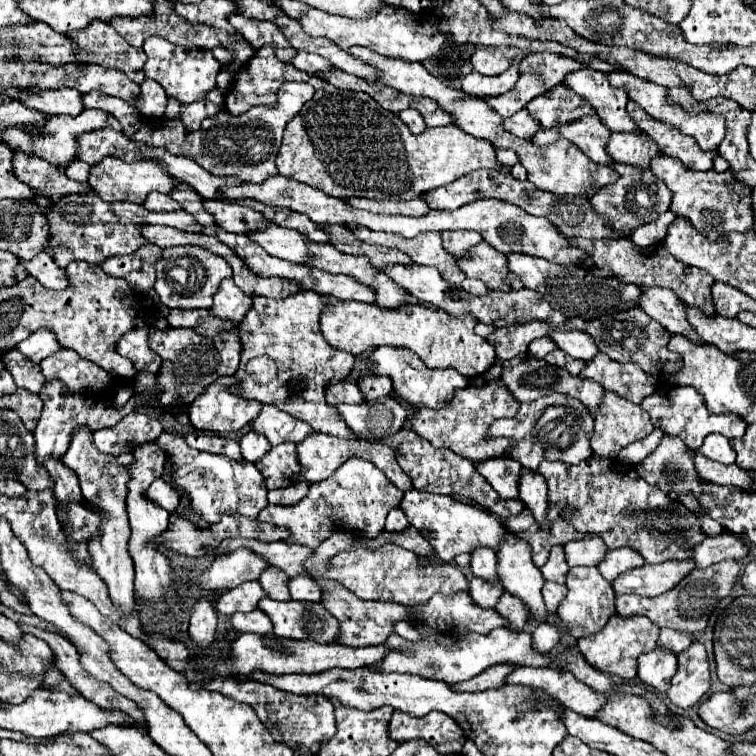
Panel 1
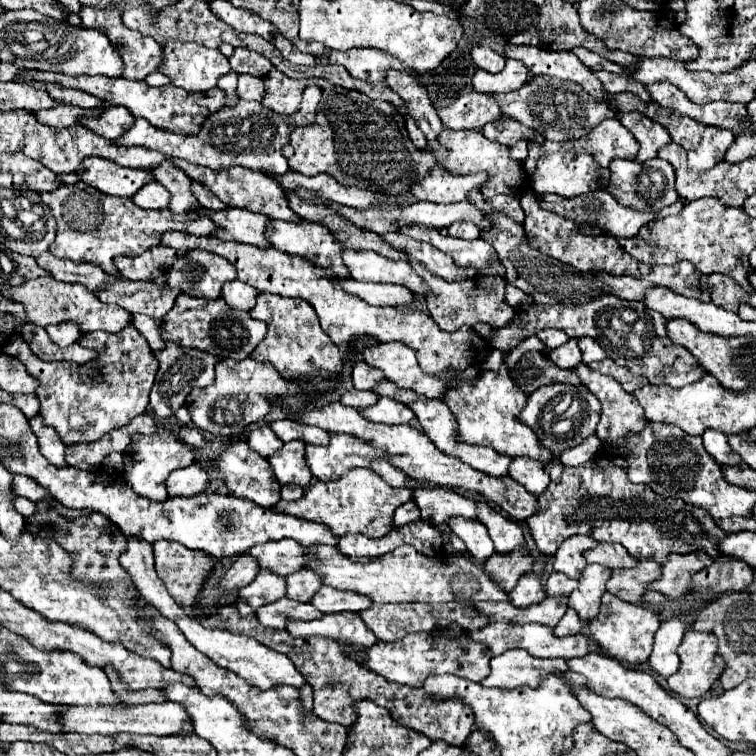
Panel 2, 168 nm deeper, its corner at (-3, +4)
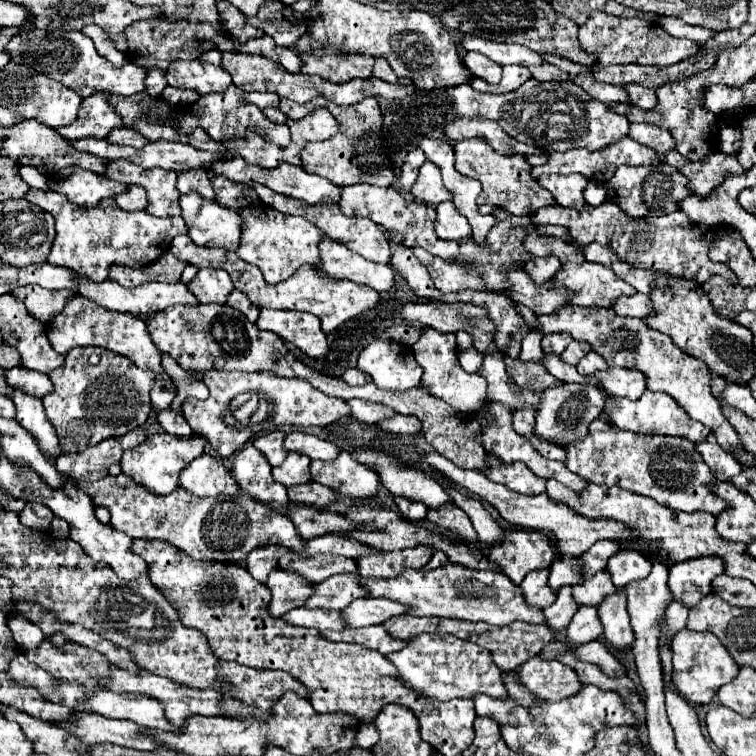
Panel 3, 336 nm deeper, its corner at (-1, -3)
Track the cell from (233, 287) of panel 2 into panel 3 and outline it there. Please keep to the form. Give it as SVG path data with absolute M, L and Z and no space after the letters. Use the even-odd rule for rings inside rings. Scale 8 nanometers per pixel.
M234 290L234 292L228 296L226 304L232 306L232 308L236 308L236 310L240 310L250 322L256 322L256 320L258 320L258 312L260 312L260 308L252 306L252 302L250 302L240 290Z

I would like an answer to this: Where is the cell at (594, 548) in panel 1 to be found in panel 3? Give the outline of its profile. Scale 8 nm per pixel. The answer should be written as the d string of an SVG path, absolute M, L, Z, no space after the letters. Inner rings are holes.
M620 550L616 556L612 556L608 560L606 570L610 572L610 576L614 580L614 586L622 590L628 582L646 578L650 566L652 566L652 562L644 554L632 552L632 550Z

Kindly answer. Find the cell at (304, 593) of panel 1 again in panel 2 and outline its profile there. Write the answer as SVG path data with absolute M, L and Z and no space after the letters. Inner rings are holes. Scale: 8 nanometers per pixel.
M322 585L318 593L314 593L312 597L312 605L322 611L322 613L340 613L340 611L362 611L368 609L372 605L370 599L366 599L364 595L358 593L350 593L350 591L338 591L332 587Z

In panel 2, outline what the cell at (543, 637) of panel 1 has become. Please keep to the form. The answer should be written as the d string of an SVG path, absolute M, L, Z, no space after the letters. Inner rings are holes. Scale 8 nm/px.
M568 609L568 611L564 613L564 617L558 621L558 625L554 627L554 635L556 635L556 637L576 635L576 633L580 633L580 629L582 629L584 625L586 625L586 623L580 621L578 615L576 615L572 609Z

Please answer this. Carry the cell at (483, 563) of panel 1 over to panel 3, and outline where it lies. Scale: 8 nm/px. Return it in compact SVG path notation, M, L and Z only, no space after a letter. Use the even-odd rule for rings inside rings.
M454 504L452 506L438 506L436 510L428 510L426 518L430 522L434 522L436 526L450 528L454 534L458 534L466 542L476 542L476 532L472 528L468 514L464 514L464 510L460 510Z

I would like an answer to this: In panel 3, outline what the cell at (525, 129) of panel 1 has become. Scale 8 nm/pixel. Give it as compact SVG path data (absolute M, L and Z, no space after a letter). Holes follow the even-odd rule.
M462 118L462 120L454 120L448 126L444 126L444 136L450 142L460 142L460 140L468 140L468 138L480 138L480 140L488 142L502 156L536 152L530 146L520 144L512 136L508 136L500 128L498 122L490 122L490 120L482 120L482 118Z

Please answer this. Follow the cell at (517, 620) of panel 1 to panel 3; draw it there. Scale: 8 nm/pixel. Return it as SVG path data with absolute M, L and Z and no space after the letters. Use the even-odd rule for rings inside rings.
M548 568L546 570L536 570L536 572L530 572L520 588L524 590L524 596L526 596L526 602L530 606L536 606L536 608L546 608L546 606L552 606L552 602L556 600L556 590L552 590L548 586Z

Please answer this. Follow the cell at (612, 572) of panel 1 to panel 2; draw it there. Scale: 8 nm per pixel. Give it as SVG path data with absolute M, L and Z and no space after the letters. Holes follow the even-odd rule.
M642 559L632 569L612 571L612 577L606 583L606 591L614 593L622 601L630 601L634 605L644 605L638 601L644 593L644 585L658 577L660 577L660 563Z

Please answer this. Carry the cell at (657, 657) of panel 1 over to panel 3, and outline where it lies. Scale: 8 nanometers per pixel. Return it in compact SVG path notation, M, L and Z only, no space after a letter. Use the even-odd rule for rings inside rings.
M672 600L668 604L668 610L666 610L666 616L668 616L668 628L670 628L670 636L672 638L678 630L686 628L686 620L688 620L688 608L686 606L680 606L680 602Z

